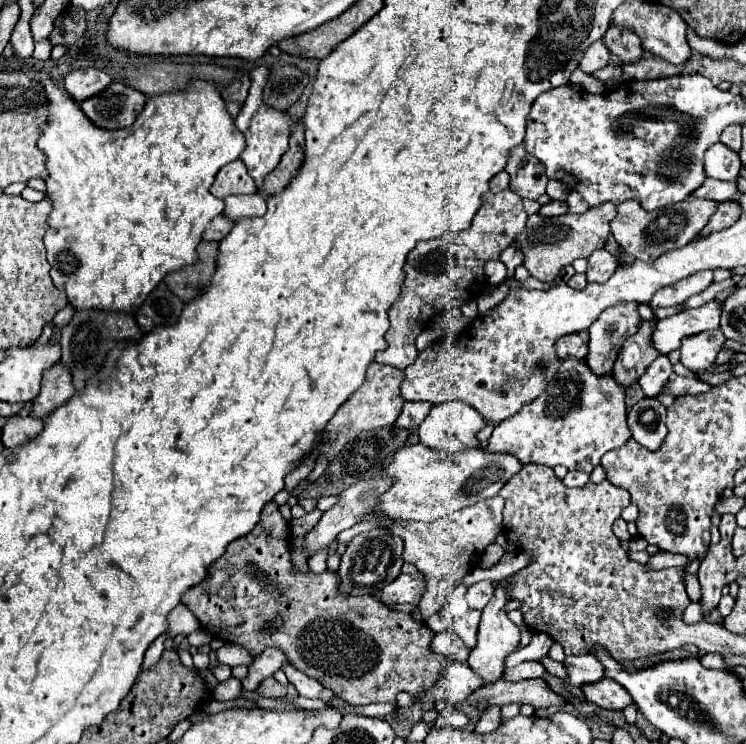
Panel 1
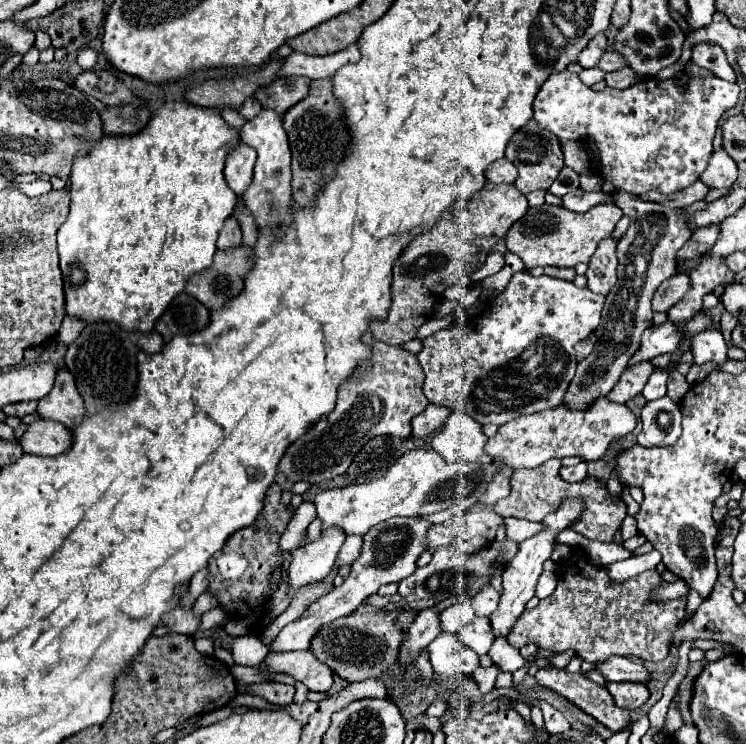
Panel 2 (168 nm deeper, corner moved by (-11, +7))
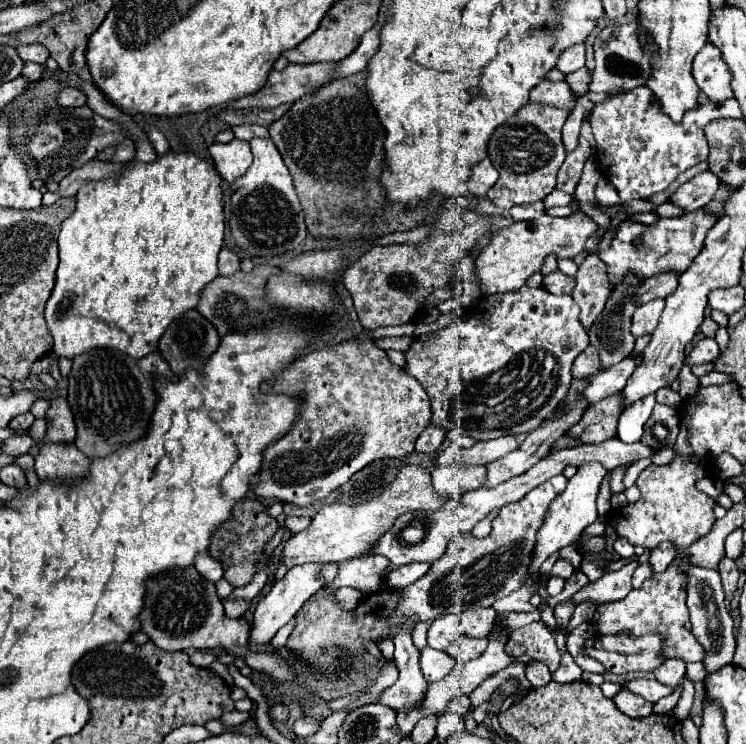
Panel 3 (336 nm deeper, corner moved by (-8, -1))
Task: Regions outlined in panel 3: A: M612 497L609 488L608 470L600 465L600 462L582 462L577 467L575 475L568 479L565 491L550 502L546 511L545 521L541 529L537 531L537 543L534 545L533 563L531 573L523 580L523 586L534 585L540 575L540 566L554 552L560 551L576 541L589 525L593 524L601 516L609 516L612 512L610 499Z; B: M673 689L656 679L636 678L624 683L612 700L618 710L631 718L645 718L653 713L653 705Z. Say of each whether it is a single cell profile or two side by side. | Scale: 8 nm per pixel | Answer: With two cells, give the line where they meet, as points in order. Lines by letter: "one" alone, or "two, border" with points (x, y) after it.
A: two, border (607, 474), (601, 480), (595, 498), (595, 507), (598, 515)
B: two, border (623, 688), (641, 695), (653, 704)

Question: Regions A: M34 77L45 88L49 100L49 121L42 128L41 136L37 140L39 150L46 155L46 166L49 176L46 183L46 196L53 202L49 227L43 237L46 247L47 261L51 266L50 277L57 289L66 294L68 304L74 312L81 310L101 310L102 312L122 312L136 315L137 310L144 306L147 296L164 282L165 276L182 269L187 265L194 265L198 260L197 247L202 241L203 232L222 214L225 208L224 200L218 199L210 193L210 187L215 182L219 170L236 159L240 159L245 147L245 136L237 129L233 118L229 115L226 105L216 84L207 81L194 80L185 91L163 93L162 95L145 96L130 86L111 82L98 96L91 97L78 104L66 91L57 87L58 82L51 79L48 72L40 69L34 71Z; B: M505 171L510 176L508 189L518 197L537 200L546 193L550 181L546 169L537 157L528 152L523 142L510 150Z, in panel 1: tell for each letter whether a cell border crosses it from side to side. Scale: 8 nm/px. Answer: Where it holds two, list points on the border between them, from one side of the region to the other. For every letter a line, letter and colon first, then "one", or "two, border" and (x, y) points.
A: two, border (148, 96), (136, 119), (127, 128), (105, 129), (98, 127), (81, 111), (80, 104)
B: one

